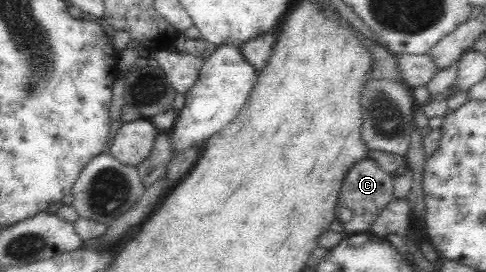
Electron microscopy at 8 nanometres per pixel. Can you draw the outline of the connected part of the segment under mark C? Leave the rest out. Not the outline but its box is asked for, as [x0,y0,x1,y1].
[337,158,396,234]

